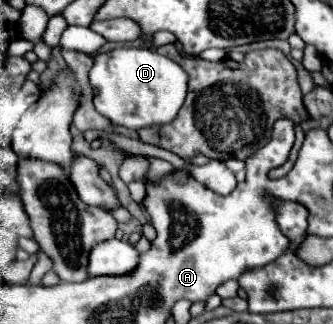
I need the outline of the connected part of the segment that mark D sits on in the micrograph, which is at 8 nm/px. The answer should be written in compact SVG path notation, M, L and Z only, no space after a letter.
M116 48L98 54L90 70L90 84L96 88L96 110L116 126L130 130L170 124L188 94L186 72L174 60L150 48Z

